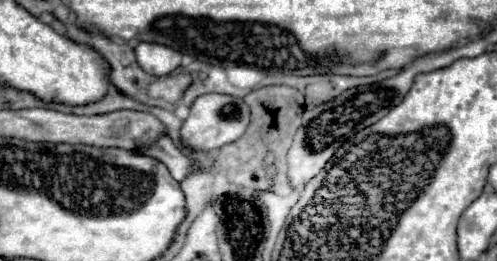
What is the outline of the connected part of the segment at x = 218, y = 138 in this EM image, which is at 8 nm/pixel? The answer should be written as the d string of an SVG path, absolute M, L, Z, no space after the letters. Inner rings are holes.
M208 93L208 95L200 95L192 103L190 115L184 121L180 133L182 133L182 141L188 147L192 147L196 151L210 151L210 149L218 149L218 147L222 147L226 143L232 143L238 137L242 137L248 123L250 123L250 109L240 97Z

